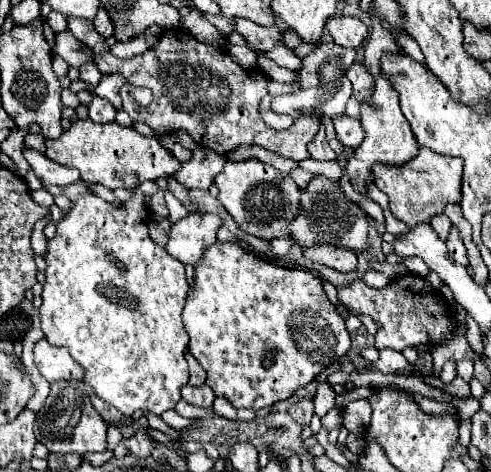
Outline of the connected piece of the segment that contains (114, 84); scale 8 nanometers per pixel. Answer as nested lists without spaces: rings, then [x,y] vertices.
[[[107,74],[101,76],[101,82],[95,88],[95,94],[101,98],[107,98],[115,108],[121,108],[121,98],[119,98],[119,88],[127,84],[127,80],[123,80],[123,76],[119,74]]]

